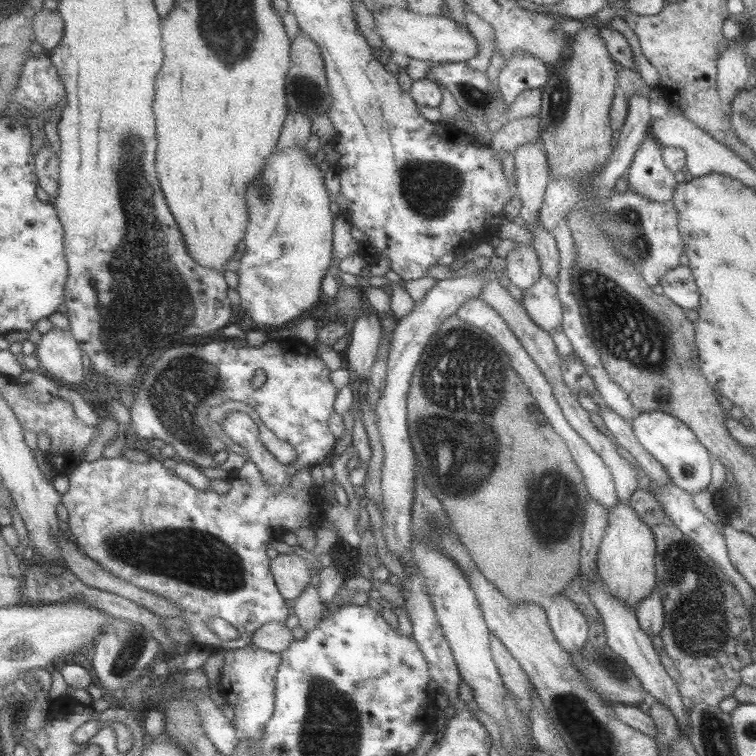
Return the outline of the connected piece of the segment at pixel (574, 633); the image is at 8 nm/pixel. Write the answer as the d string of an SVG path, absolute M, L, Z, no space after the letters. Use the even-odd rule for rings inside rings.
M559 593L544 611L559 647L570 655L581 651L586 644L588 626L575 605Z

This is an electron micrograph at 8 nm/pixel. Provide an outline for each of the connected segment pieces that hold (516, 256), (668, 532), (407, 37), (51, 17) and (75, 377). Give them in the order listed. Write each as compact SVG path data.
M531 244L515 246L506 254L503 274L523 293L542 275L537 255Z
M635 489L628 502L654 536L655 584L663 611L659 635L663 650L679 671L680 678L675 682L688 720L693 703L717 707L719 701L732 696L732 690L741 683L740 669L753 662L751 651L755 649L750 614L741 595L719 567L665 516L649 490Z
M390 6L374 12L375 29L383 38L386 52L405 53L410 58L445 63L461 63L475 56L476 42L467 29L444 16L421 16L410 7Z
M58 9L38 12L33 28L36 42L49 53L62 43L66 35L66 24Z
M53 327L47 334L42 335L36 345L37 360L39 361L38 372L45 377L61 384L74 384L79 386L85 380L85 368L83 368L83 349L74 334Z

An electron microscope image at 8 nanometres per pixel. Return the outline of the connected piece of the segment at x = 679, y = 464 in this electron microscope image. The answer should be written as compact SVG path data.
M655 410L639 413L632 419L630 426L638 444L661 464L670 482L677 488L688 492L691 496L708 488L711 474L710 454L678 418Z

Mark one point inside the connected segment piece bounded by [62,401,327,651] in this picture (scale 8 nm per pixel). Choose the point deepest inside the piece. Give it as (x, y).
(207, 552)

